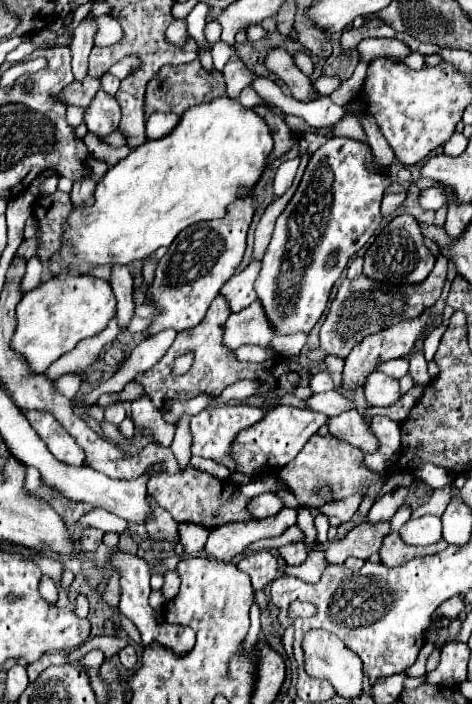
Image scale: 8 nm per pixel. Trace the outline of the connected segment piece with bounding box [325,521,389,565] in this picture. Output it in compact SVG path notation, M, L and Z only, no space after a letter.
M389 521L372 525L364 522L352 529L341 541L335 539L325 549L325 561L339 565L345 563L347 557L357 557L363 560L379 552L383 537L389 533Z

